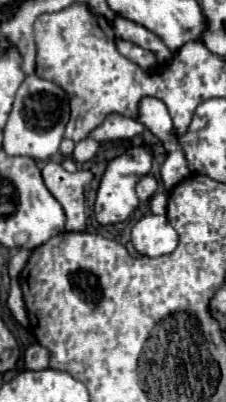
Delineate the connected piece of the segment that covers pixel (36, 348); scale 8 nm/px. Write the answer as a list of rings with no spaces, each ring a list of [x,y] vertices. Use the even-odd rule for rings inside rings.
[[[32,344],[24,354],[26,370],[46,370],[48,362],[50,362],[50,352],[40,344]]]

